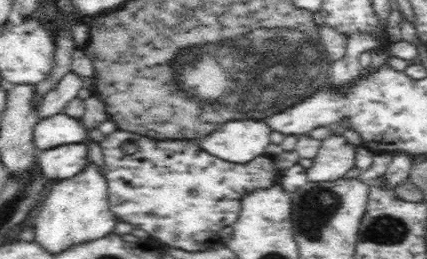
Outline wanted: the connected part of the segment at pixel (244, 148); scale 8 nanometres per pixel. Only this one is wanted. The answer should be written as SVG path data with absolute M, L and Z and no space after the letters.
M243 118L223 122L215 134L209 134L199 142L207 152L219 158L244 163L264 154L270 143L271 131L265 120L251 122L251 118Z

